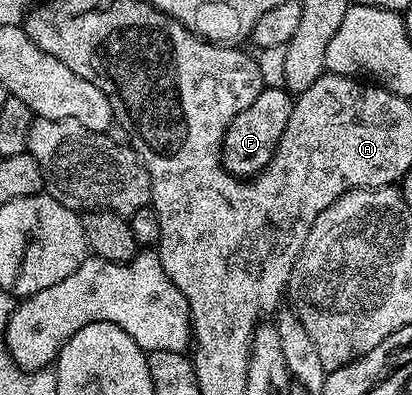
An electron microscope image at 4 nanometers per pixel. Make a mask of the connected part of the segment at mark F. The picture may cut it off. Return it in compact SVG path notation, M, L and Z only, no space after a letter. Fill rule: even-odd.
M269 87L260 91L252 97L249 108L241 108L241 112L229 120L229 128L225 128L223 166L237 179L252 179L267 167L285 132L285 124L291 119L293 98L286 89Z

